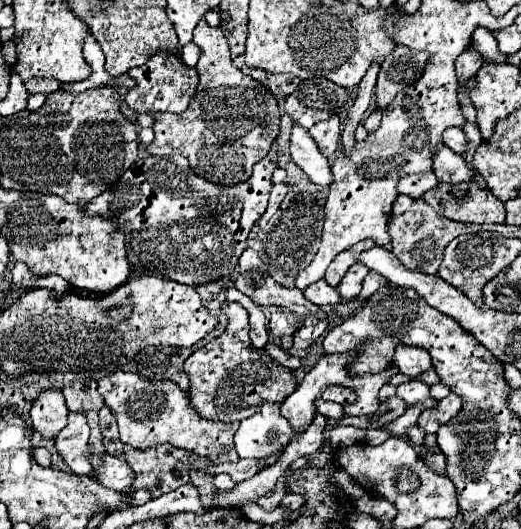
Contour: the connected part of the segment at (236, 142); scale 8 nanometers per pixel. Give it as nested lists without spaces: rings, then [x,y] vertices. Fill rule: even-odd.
[[[201,19],[195,27],[193,43],[201,49],[197,71],[199,71],[199,85],[197,91],[187,107],[187,111],[175,115],[175,113],[155,113],[155,139],[147,147],[151,155],[171,155],[171,153],[183,153],[183,157],[189,159],[191,169],[205,177],[207,181],[219,183],[219,185],[235,185],[241,181],[247,181],[251,177],[251,169],[257,161],[261,161],[269,149],[275,137],[279,135],[279,107],[275,97],[261,85],[255,83],[255,79],[243,75],[231,61],[229,45],[221,29],[209,27],[205,19]]]

